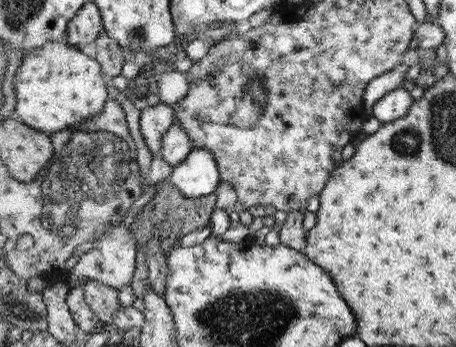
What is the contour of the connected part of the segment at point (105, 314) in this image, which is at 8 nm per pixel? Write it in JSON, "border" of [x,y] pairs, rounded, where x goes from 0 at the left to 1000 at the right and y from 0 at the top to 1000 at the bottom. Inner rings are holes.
{"border":[[[195,804],[182,824],[186,865],[197,890],[217,914],[221,945],[232,948],[248,931],[248,914],[265,882],[261,870],[261,836],[257,827],[228,821],[208,804]]]}

